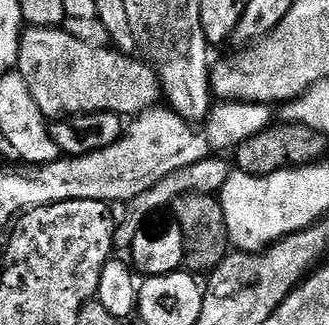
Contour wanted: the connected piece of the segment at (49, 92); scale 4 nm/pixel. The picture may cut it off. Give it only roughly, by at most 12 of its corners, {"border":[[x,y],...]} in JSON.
{"border":[[64,28],[20,36],[18,73],[48,120],[137,116],[162,98],[147,61]]}

